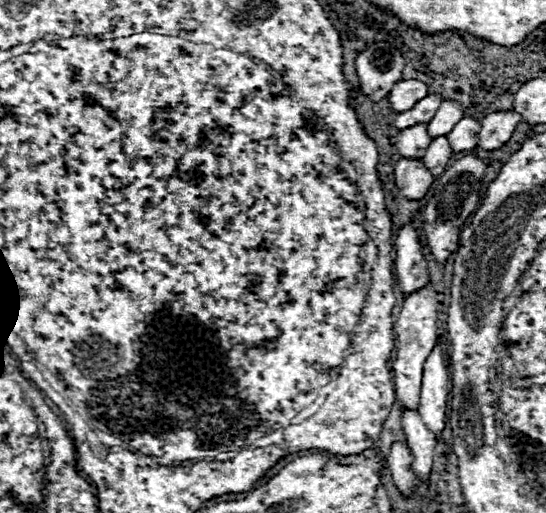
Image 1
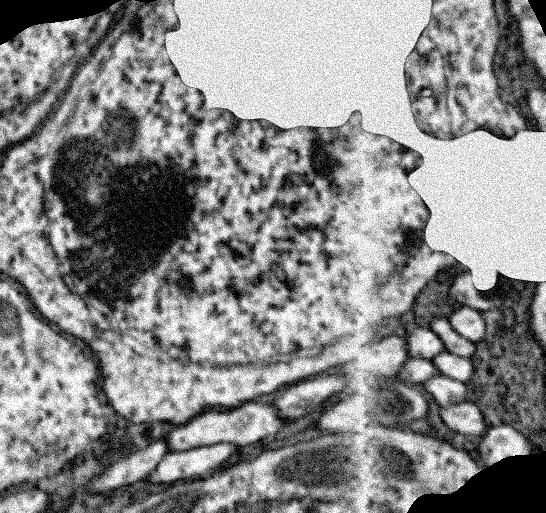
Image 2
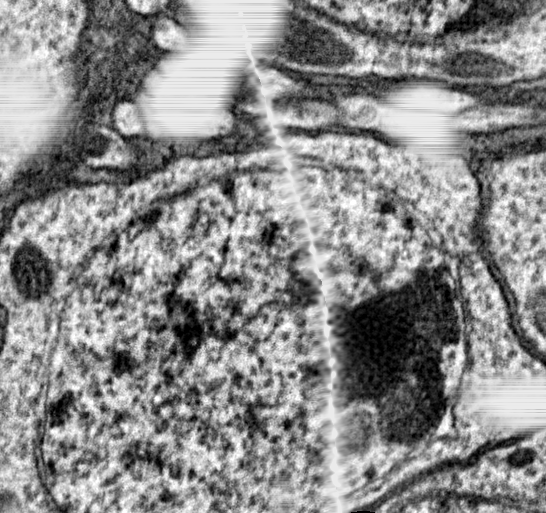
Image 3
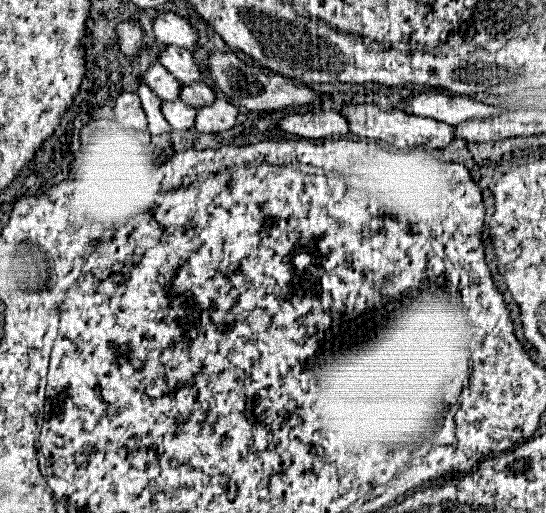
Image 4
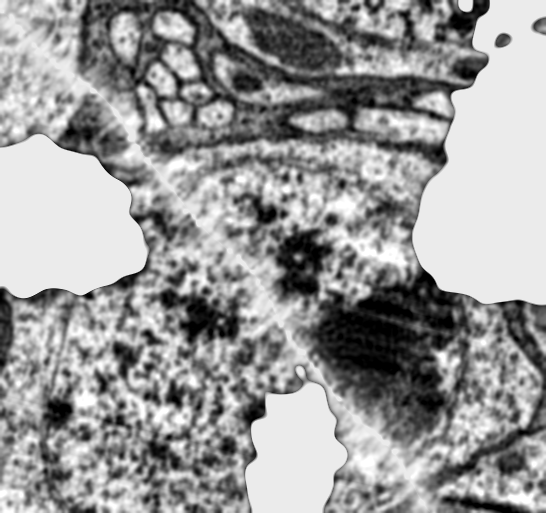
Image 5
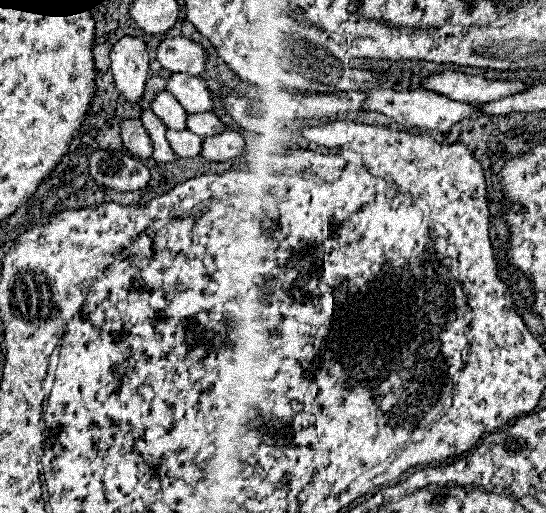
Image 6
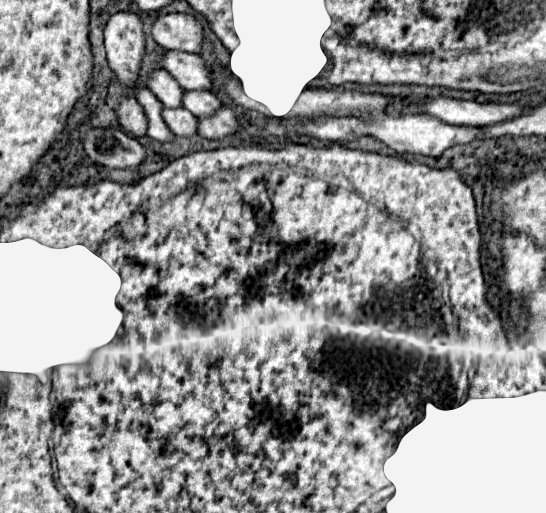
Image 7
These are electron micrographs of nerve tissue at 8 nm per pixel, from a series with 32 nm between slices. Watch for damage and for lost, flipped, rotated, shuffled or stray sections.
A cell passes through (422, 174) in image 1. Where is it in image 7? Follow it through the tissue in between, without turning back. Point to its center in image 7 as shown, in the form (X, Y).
(225, 123)

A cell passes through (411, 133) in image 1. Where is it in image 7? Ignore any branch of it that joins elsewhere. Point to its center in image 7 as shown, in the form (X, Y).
(183, 124)

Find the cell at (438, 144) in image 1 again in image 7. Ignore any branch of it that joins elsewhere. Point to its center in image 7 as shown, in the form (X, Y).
(202, 105)

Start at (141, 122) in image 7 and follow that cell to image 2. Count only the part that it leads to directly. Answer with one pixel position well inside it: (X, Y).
(469, 322)

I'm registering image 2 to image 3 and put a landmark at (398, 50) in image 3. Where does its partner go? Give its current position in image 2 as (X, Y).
(237, 495)

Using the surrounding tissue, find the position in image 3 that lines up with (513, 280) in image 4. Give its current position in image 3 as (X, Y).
(512, 272)

